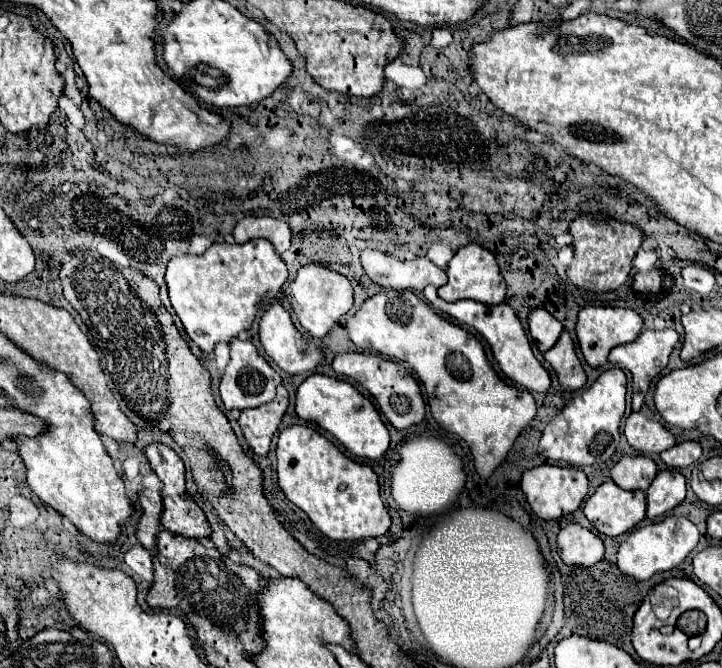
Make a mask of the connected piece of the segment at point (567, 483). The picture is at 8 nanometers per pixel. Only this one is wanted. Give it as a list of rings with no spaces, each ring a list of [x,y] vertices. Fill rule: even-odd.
[[[543,464],[543,466],[523,472],[523,480],[521,480],[521,490],[525,492],[529,506],[543,520],[555,520],[555,518],[561,518],[563,514],[575,512],[581,506],[583,498],[587,496],[587,488],[589,486],[587,486],[585,472],[571,466],[563,468],[563,466]]]

